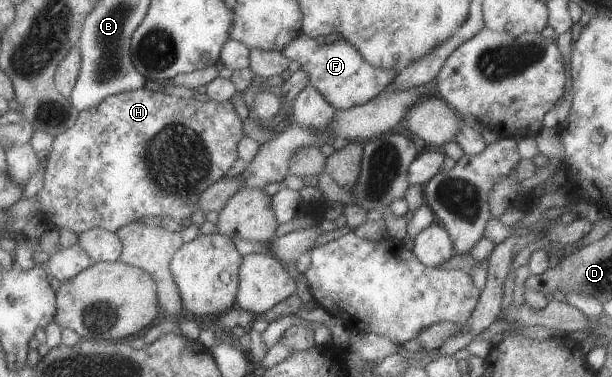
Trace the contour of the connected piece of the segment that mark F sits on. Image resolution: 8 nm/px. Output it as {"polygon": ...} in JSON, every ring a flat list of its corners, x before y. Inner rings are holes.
{"polygon":[[300,33,294,40,288,41,280,51,289,61,295,60,299,69,307,74,307,83,315,88,337,111,360,106,379,92,396,74,369,65,359,52,343,38,332,43,317,43,312,37]]}

